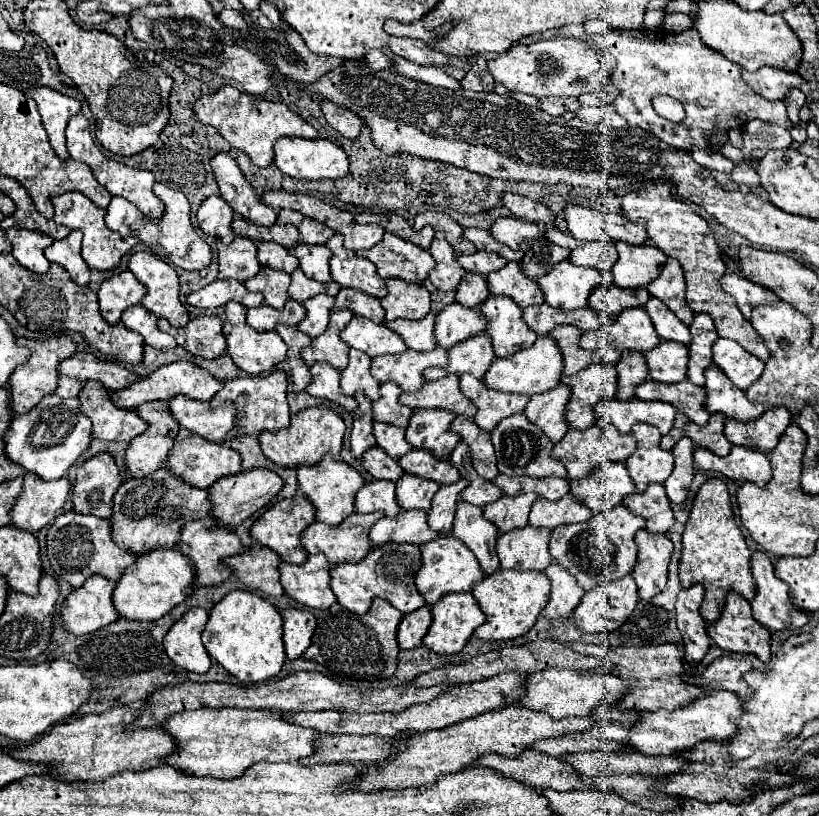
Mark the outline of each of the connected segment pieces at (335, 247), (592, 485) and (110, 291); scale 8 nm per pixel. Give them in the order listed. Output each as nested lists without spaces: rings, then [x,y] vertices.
[[[335,234],[329,242],[327,248],[333,252],[331,258],[331,278],[339,282],[341,286],[347,288],[357,288],[363,290],[369,296],[383,298],[387,294],[385,280],[377,274],[375,266],[369,260],[357,258],[355,252],[349,252],[343,246],[343,236]]]
[[[607,462],[581,480],[571,480],[571,494],[585,502],[593,512],[619,506],[623,496],[633,494],[635,484],[623,462]]]
[[[125,270],[121,274],[103,280],[97,296],[101,306],[101,316],[107,322],[117,324],[121,320],[121,312],[127,306],[141,302],[141,298],[145,296],[145,286],[141,286],[141,282],[135,278],[131,270]]]

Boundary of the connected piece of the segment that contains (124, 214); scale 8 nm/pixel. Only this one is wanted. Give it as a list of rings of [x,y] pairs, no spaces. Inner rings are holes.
[[[155,184],[153,192],[157,194],[157,198],[163,200],[165,204],[165,212],[161,218],[145,218],[129,200],[121,198],[121,196],[113,196],[111,204],[107,206],[107,214],[105,214],[105,224],[107,228],[119,232],[121,236],[137,236],[141,242],[145,242],[151,252],[167,262],[171,262],[177,268],[183,270],[203,270],[209,266],[211,262],[211,248],[209,244],[197,234],[197,230],[191,224],[189,218],[189,202],[185,198],[185,194],[167,188],[165,184]]]

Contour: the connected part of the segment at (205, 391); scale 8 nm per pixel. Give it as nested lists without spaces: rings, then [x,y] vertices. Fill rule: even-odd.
[[[179,360],[179,362],[173,362],[173,364],[167,364],[167,366],[161,366],[159,370],[155,370],[151,376],[147,378],[139,378],[135,384],[123,388],[123,390],[117,390],[111,394],[111,400],[119,406],[119,408],[137,408],[141,406],[143,402],[151,402],[151,400],[171,400],[173,396],[177,394],[185,394],[189,398],[195,398],[195,400],[211,400],[217,390],[221,390],[225,382],[215,378],[211,372],[207,372],[205,368],[197,366],[195,362],[189,362],[189,360]]]

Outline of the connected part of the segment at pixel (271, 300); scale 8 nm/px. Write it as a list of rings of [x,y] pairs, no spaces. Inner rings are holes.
[[[263,268],[257,276],[247,278],[245,286],[247,290],[261,292],[265,296],[265,304],[281,310],[287,300],[287,288],[291,284],[291,276],[283,270],[275,268]]]

